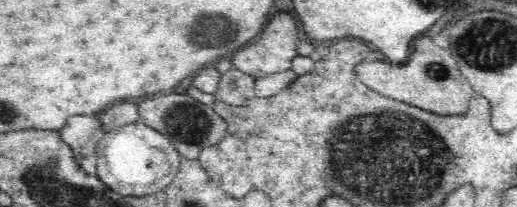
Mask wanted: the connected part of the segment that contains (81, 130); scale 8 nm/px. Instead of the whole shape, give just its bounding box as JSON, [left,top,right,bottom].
[61,116,105,174]

